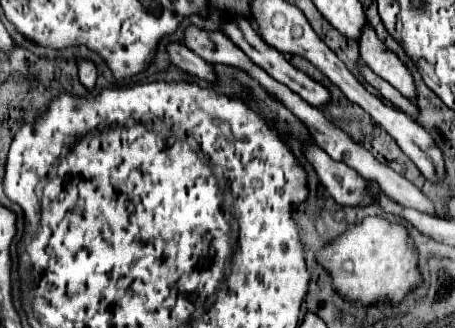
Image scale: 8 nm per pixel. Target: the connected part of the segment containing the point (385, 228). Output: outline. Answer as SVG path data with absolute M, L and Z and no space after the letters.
M366 217L360 225L350 225L340 237L328 243L316 259L328 269L332 283L346 299L360 299L366 305L382 297L398 303L422 281L416 269L416 251L406 229L384 217Z

